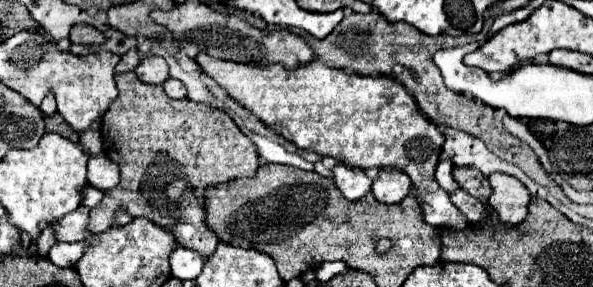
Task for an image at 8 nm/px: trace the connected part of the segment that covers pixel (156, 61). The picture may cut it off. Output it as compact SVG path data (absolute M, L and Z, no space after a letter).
M147 56L135 70L137 78L145 84L163 84L169 78L169 66L161 56Z

